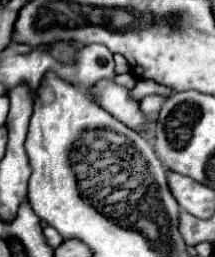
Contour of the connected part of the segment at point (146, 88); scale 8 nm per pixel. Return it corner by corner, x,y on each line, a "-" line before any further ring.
139,79
137,85
131,89
131,97
135,99
143,99
147,95
161,95
161,97
169,97
173,93
171,87
167,85
161,85
157,81
151,81
151,79

